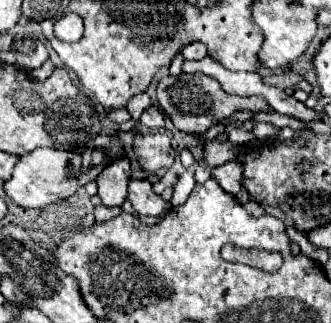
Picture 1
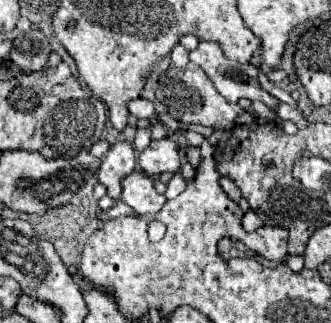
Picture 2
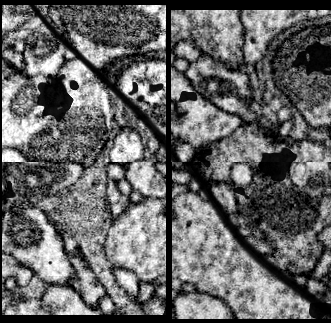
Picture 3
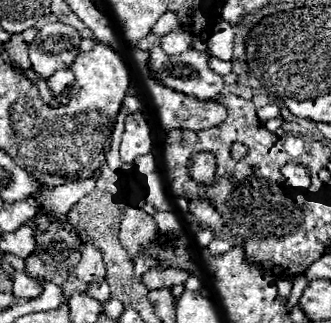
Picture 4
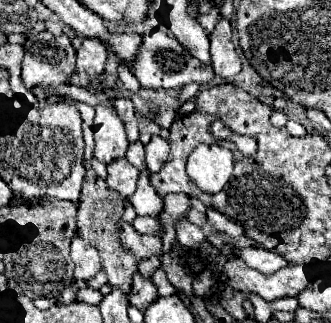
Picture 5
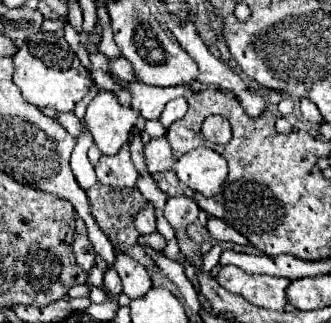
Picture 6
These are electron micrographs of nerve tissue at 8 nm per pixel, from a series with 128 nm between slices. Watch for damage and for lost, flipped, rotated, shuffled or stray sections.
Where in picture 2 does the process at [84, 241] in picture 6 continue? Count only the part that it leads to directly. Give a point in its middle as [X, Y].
[103, 316]

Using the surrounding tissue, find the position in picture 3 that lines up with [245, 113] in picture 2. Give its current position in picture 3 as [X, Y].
[242, 130]

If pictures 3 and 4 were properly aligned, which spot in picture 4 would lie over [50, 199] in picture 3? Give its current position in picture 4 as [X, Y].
[54, 208]

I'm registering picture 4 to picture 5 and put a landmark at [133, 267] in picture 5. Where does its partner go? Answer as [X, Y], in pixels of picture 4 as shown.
[148, 260]

